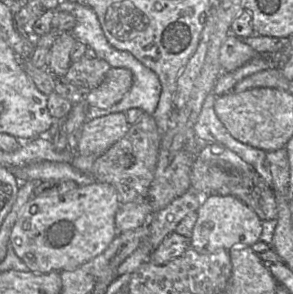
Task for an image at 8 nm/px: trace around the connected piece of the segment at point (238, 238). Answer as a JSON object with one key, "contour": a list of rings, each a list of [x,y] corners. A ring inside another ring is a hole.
{"contour":[[[229,194],[202,196],[197,210],[197,221],[190,237],[190,247],[201,254],[213,253],[219,249],[252,246],[260,240],[262,220],[241,200]]]}

